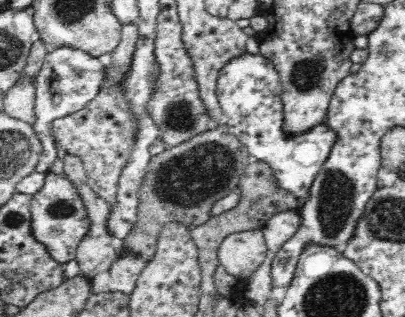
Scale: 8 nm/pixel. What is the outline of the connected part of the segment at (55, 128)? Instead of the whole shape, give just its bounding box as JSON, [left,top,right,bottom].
[51,24,138,209]

